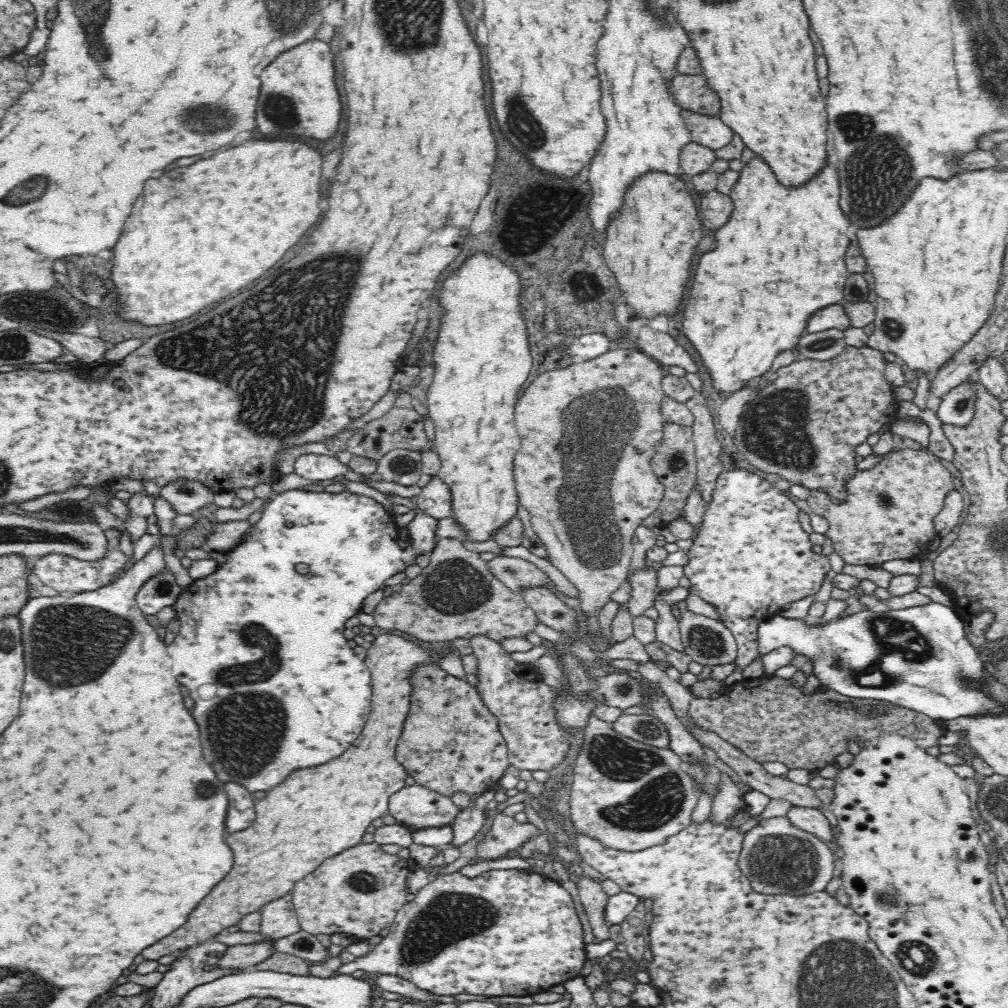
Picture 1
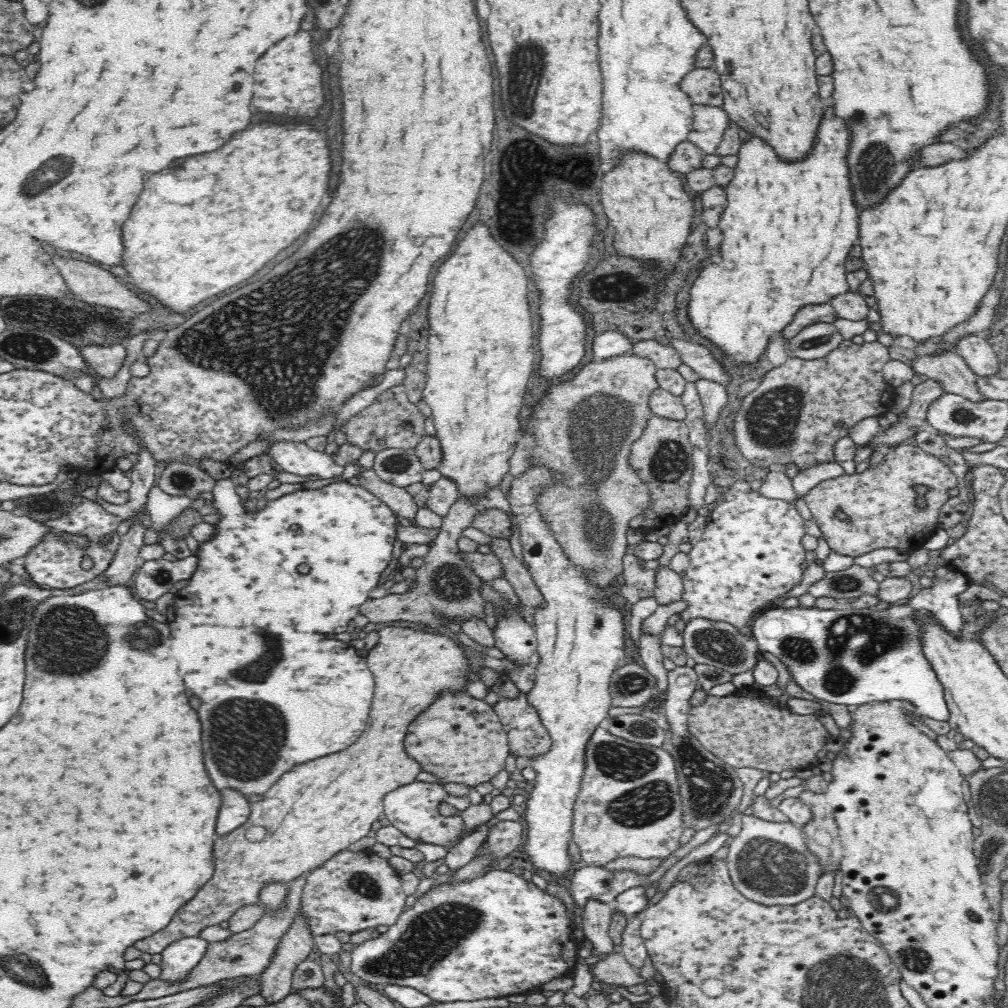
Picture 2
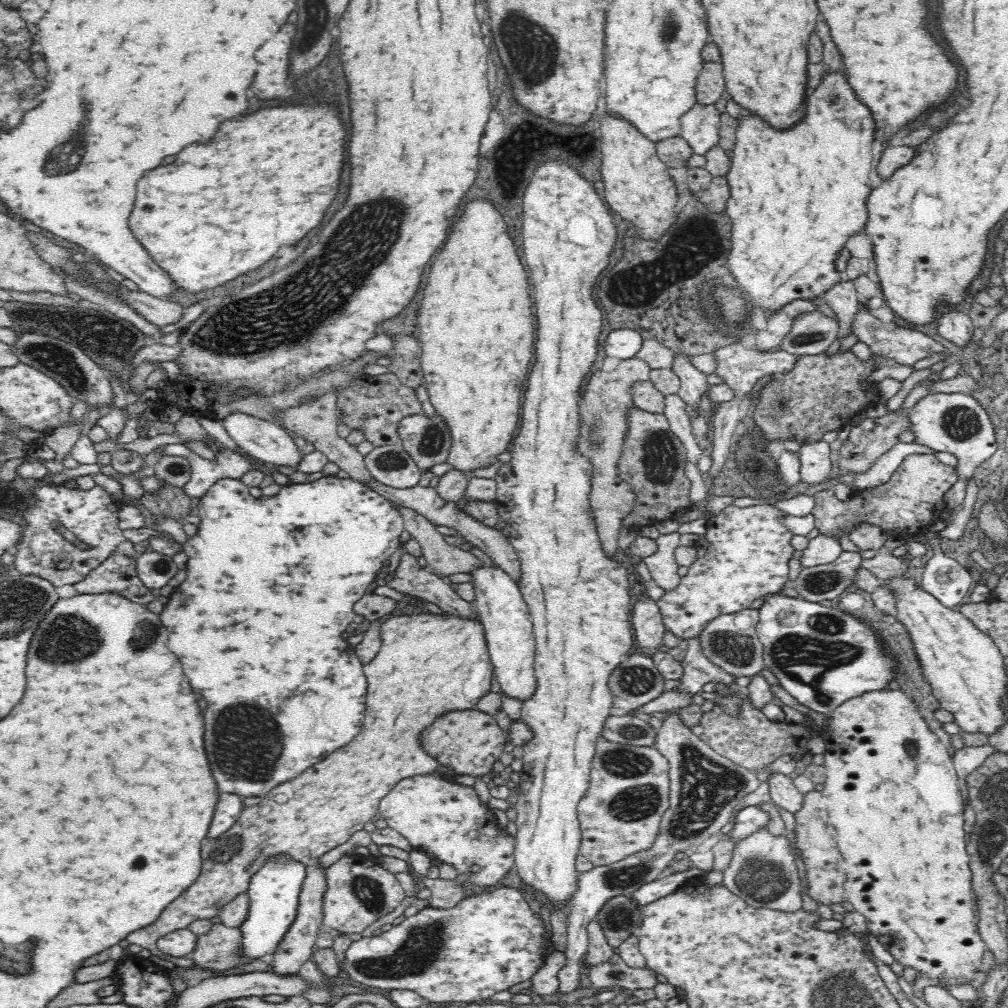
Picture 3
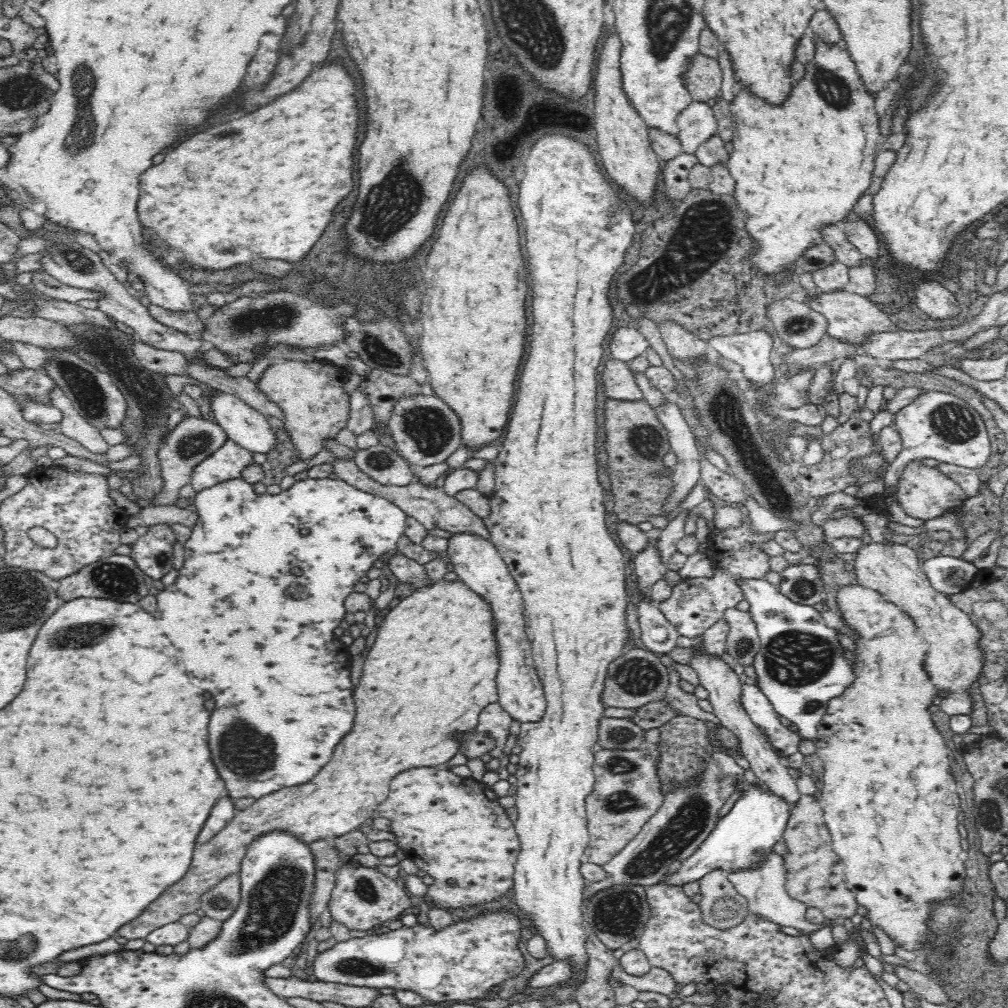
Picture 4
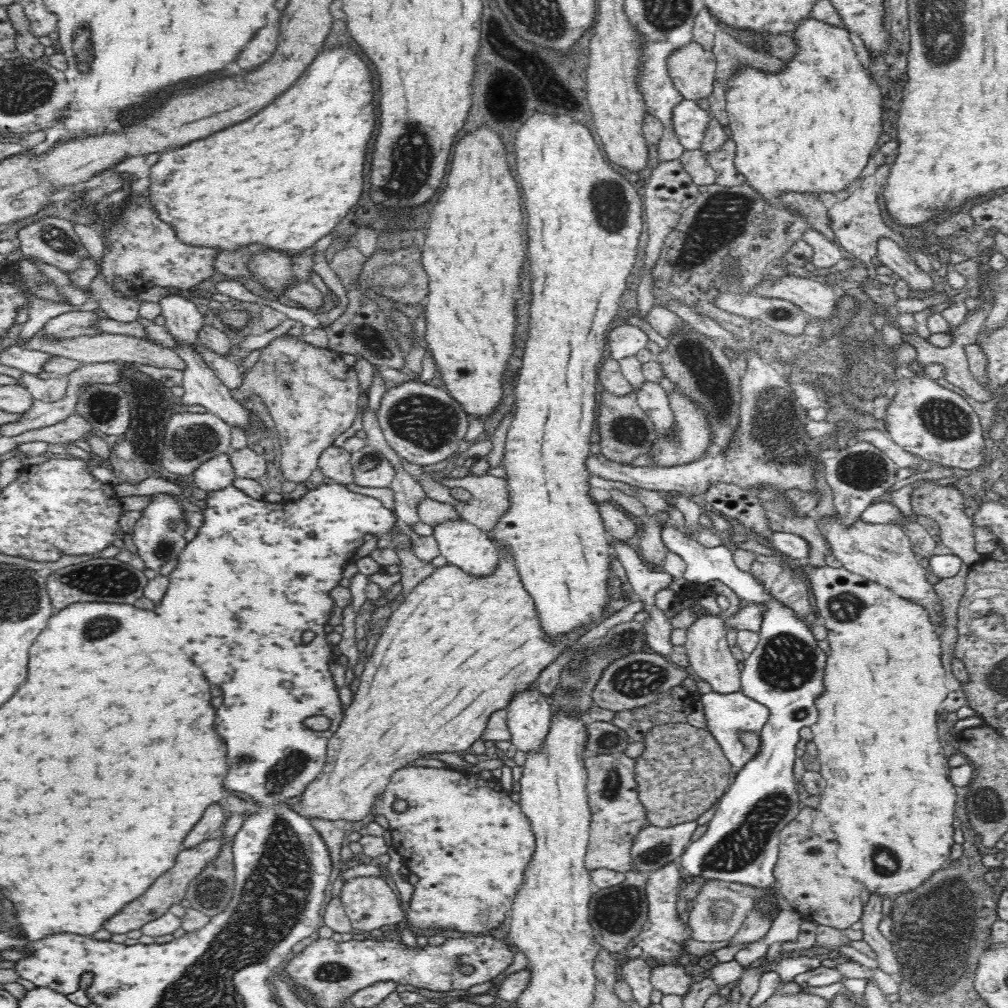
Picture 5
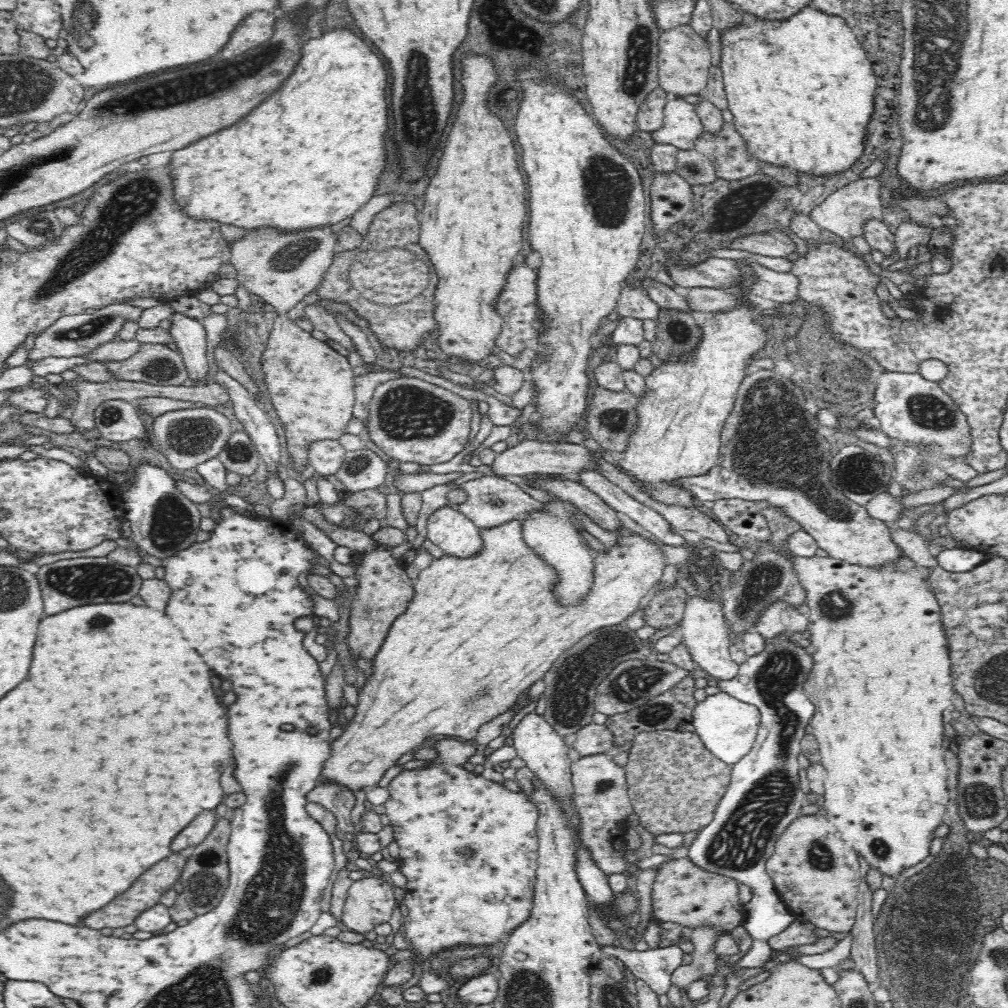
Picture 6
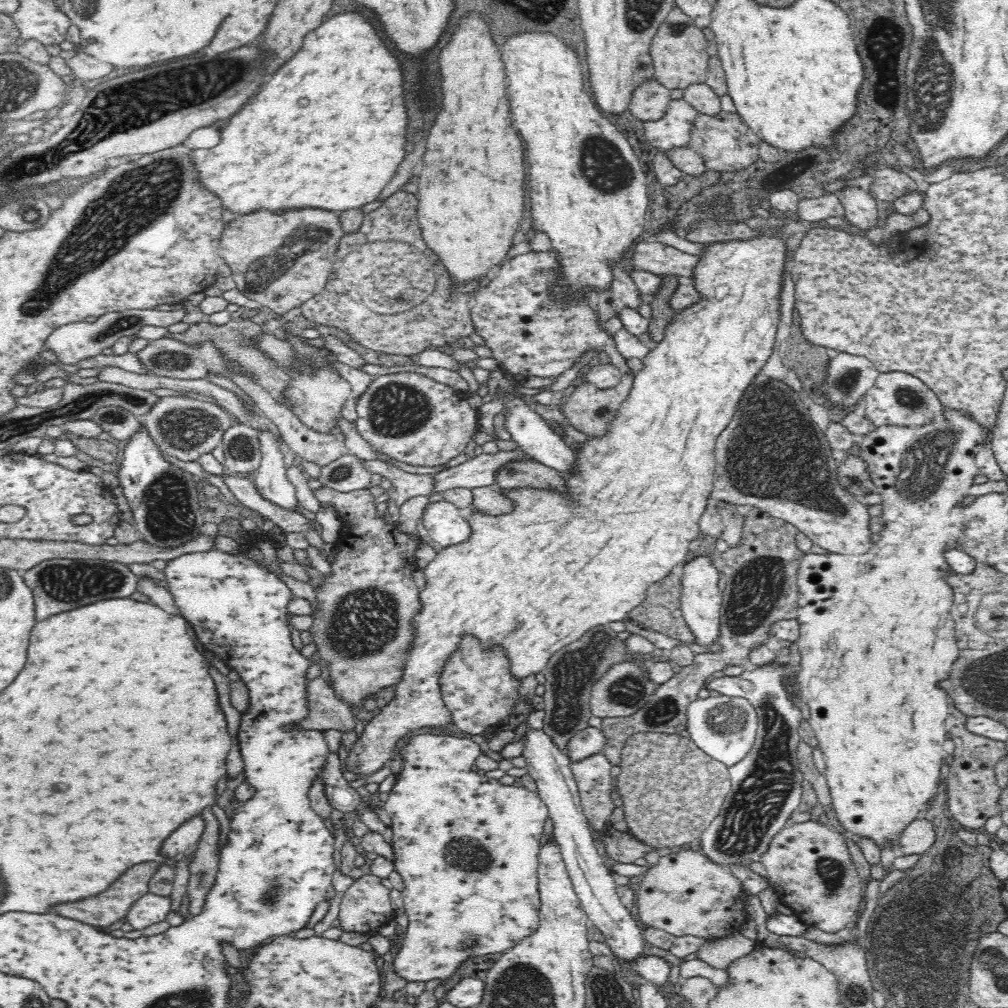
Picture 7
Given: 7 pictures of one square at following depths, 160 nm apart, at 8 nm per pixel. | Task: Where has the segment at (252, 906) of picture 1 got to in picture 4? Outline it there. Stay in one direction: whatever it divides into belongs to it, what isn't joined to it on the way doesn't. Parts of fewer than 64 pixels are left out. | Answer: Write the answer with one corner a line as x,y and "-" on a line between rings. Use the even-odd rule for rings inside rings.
459,577
456,580
448,581
442,578
440,581
431,582
428,586
416,587
409,596
402,599
398,605
388,611
388,614
384,616
380,628
377,629
377,635
375,642
368,651
364,662
364,672
362,672
362,678
360,678
360,684
356,686
356,692
354,692
354,702
356,702
356,716
354,716
354,726
348,734
344,734
344,740
340,742
340,746
335,746
333,749
332,760
326,763
324,768
320,769
320,772
311,778
303,785
284,787
272,794
267,794
262,798
256,799
255,802
248,808
237,811
232,818
232,821
219,833
216,834
209,842
205,844
196,844
196,850
194,850
194,856
190,868
188,868
183,878
180,878
179,882
172,884
156,901
150,902
142,912
140,916
136,916
132,922
128,922
128,926
124,928
118,928
116,934
122,936
122,938
128,938
128,940
134,940
134,938
146,938
152,930
160,928
170,922
178,921
184,914
194,913
194,911
200,908
200,896
205,894
208,890
211,890
217,883
220,883
223,879
226,879
228,874
232,872
238,873
242,860
244,859
247,847
262,834
272,833
273,831
286,830
290,831
292,835
298,837
300,841
311,845
319,839
329,839
332,837
340,837
348,832
353,832
359,829
363,824
370,822
372,812
377,809
377,806
385,799
388,798
390,792
390,784
392,778
404,770
414,768
416,766
445,766
448,761
456,754
459,753
461,747
461,740
470,733
473,733
478,728
479,714
483,708
491,705
492,703
499,702
499,694
497,689
496,675
499,669
499,644
497,644
497,636
495,633
496,621
494,621
494,614
489,602
480,596
477,592
470,590
464,581

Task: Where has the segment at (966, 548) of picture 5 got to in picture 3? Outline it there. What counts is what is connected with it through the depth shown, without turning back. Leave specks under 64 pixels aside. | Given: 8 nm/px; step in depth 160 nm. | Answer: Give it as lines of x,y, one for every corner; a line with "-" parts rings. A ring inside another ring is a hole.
910,454
901,462
886,484
860,490
852,494
850,501
842,502
835,495
833,488
828,488
814,495
815,527
822,534
838,538
838,532
854,528
856,524
873,524
904,539
912,531
926,530
939,520
939,515
947,510
944,500
946,494
958,480
957,470
939,462
934,454

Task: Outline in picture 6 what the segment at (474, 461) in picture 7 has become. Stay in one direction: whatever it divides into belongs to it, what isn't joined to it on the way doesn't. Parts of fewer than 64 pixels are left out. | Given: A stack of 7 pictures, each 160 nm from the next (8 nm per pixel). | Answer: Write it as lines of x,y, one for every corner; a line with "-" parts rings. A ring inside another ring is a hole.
521,440
518,444
508,447
503,452
496,454
494,462
488,464
488,470
494,473
493,476
497,478
509,478
518,480
526,475
561,475
561,476
574,476
584,470
584,468
591,468
595,471
594,463
590,457
590,451
584,445
573,444
573,443
558,443
558,442
542,442
538,440

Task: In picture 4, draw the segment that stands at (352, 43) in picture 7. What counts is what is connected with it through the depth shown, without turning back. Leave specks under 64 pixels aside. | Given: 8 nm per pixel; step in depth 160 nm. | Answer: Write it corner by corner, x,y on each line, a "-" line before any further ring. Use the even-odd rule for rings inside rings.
322,65
322,68
314,70
294,92
288,92
280,96
278,100
270,102
268,106
246,114
238,120
220,124
216,128
210,128
208,132
196,134
182,142
174,152
166,154
164,162
158,166
148,168
140,176
140,202
138,204
138,216
144,230
150,230
154,238
162,240
166,246
166,252
180,252
182,261
194,268
212,268
212,270
222,270
230,268
236,264
249,264
252,260
260,258
276,258
290,263
301,263
305,256
312,250
312,247
320,240
324,234
324,228
332,220
334,208
354,190
354,178
352,178
352,168
354,168
354,150
356,150
356,134
360,126
360,108
358,108
358,90
348,90
350,86
356,86
354,78
348,74
344,66

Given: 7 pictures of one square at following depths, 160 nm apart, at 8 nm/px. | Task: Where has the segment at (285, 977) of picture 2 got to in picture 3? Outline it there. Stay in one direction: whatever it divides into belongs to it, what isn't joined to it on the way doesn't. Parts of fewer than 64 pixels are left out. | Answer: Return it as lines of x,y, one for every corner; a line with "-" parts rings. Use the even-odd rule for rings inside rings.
313,860
305,866
306,876
300,892
300,904
297,908
297,915
284,935
283,941
280,942
276,954
272,956
270,967
276,974
297,974
304,962
311,961
313,954
312,948
316,944
318,932
324,929
323,924
323,906
324,894
328,890
328,879
326,876
326,867
322,867
322,860

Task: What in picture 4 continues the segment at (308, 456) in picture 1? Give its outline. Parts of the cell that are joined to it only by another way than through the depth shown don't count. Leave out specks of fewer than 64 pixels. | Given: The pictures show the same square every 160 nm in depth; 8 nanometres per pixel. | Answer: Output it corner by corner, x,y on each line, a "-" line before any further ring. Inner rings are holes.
214,388
212,390
202,394
200,403
210,406
216,422
226,431
229,440
251,453
269,452
276,444
276,434
270,429
266,417
241,398

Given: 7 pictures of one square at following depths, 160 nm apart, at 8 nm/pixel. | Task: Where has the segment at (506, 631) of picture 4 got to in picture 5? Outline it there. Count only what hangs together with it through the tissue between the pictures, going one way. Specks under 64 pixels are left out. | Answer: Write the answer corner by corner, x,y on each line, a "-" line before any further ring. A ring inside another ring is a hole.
464,519
432,526
438,548
449,564
470,574
490,574
498,566
498,549
490,533
-
536,686
520,691
506,708
511,744
526,754
541,751
553,717
549,699

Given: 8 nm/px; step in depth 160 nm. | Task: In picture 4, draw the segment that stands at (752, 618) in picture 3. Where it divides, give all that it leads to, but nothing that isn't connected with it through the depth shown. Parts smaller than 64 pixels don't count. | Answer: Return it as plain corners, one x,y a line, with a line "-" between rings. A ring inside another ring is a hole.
726,608
724,613
724,619
730,625
725,644
728,654
734,656
742,665
751,665
760,650
761,642
750,612

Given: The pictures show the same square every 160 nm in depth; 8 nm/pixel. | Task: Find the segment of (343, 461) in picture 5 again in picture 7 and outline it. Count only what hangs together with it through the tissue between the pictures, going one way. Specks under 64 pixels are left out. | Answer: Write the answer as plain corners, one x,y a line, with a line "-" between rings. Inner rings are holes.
234,376
232,381
256,401
256,409
258,412
278,427
282,441
286,442
296,455
303,457
304,460
308,460
308,462
314,462
314,464
318,464
318,466
322,467
347,454
347,448
344,441
338,440
338,438
335,438
334,435
330,433
318,432
317,430
304,425
292,410
279,404
257,381
241,376

